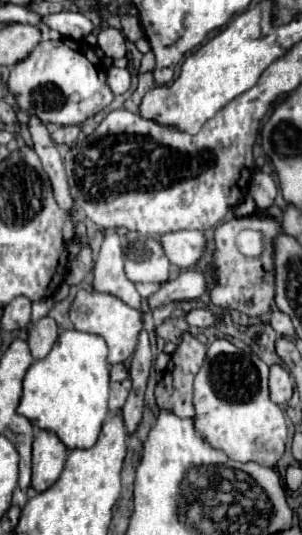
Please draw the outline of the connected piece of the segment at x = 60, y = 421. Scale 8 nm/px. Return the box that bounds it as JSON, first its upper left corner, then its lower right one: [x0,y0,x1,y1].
[19,329,109,449]

